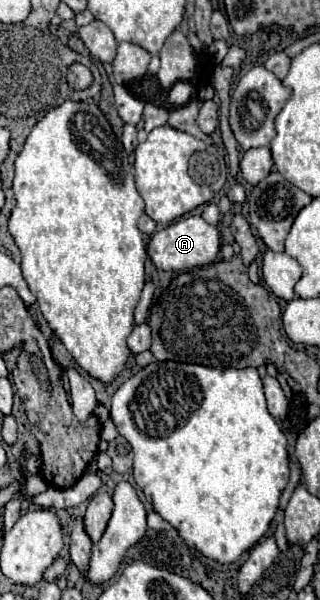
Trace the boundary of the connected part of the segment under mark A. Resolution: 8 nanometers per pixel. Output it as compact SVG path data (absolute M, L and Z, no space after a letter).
M189 215L189 217L181 217L181 219L173 221L171 225L167 225L161 231L155 231L151 235L151 241L147 243L147 253L157 269L189 271L193 267L213 263L219 253L219 247L221 247L221 241L219 241L217 227L209 225L201 215Z

